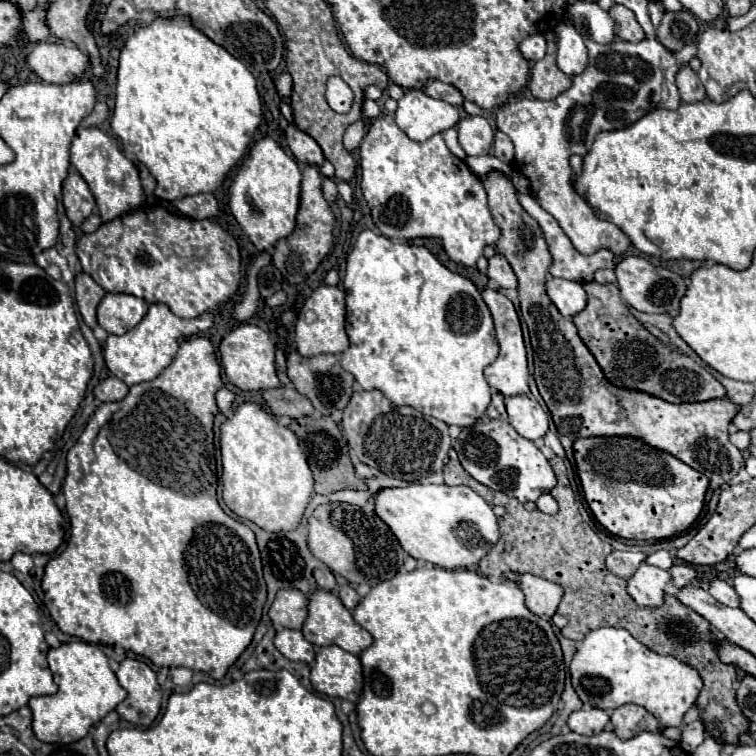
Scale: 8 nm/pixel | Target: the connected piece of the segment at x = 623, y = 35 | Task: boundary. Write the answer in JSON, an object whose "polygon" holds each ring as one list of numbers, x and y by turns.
{"polygon":[[615,4,611,10,609,10,609,16,615,20,615,34,621,38,621,40,627,40,627,42,641,42,645,38,645,32,643,28,639,26,639,22,635,20,635,14,621,6,621,4]]}

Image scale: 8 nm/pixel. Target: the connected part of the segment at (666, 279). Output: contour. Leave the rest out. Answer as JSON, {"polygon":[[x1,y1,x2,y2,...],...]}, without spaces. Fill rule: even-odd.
{"polygon":[[627,256,623,258,617,268,617,282,621,288,621,296,627,304,631,304,635,310,647,312,647,314,669,314,669,316,677,316,679,310,679,302,687,292,687,286,683,282,683,278,667,268,661,266,653,266,651,262,647,262,645,258,639,256]]}

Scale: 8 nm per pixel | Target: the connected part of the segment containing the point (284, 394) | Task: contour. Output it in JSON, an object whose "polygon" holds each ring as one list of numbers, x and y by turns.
{"polygon":[[281,386,281,388,273,388,273,390,265,390,263,398,265,398,265,404,269,406,269,410,273,410,273,414,277,418,281,418,281,416,301,418,301,416,311,416,315,412,309,398,299,394,295,388]]}

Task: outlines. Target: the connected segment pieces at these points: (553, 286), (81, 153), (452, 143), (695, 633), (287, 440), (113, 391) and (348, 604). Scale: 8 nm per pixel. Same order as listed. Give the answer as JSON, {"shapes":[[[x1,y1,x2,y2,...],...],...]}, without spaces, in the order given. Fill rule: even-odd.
{"shapes":[[[549,278,547,280,547,294,557,306,557,310,571,318,587,306,587,292,579,282,563,280,563,278]],[[77,128,75,138,71,144,71,164,77,168,77,172,83,176,83,180,89,184,99,214,103,222,111,222,113,218,119,218,121,214,127,214,129,210,141,206,145,202,145,194,139,180,137,166,119,150,117,140,107,136,99,128]],[[449,128,449,130,443,132,443,136,445,136,445,144,447,144,447,148,449,148,457,158,465,160,467,154,461,150,461,146,459,146,459,142,457,142,457,130,455,130,455,128]],[[553,456,549,464,557,476,553,498,559,502,559,512,553,516,537,510,527,512,523,504,517,502,517,498,481,486,479,482,469,478,469,474,465,474,457,458,449,460,443,468,443,478,447,486,465,484,473,488,479,496,483,496,489,504,501,504,507,508,507,514,501,518,501,538,497,546,493,546,493,550,479,562,481,572,489,578,495,576,499,580,505,580,505,572,529,572,533,576,559,584,563,588,563,600,557,612,569,620,569,624,561,630,561,634,569,640,579,642,589,630,595,630,597,626,621,626,629,630,633,638,637,638,649,650,663,656,675,656,679,662,693,666,703,678,703,690,699,692,695,706,701,712,699,720,703,722,705,732,719,744,741,744,741,736,751,732,749,720,741,714,741,708,735,700,737,670,733,664,725,664,719,660,719,636,713,632,703,616,681,604,675,596,665,594,663,604,657,608,639,608,633,598,629,598,625,590,625,580,605,568,605,556,613,550,611,544,599,538,597,532,581,518,575,506,563,460,559,456]],[[243,402,241,406,235,408,233,416,221,424,219,444,221,444,221,464,223,464,221,496,227,508,233,510,239,518,255,522,263,530,273,530,273,532,295,530,313,494,313,474,309,470,303,450,299,448,299,440,295,432,287,426,277,424,275,416,269,410,265,410,261,404]],[[107,376,103,382,99,382,93,388,93,394,99,402,117,402,117,400,125,398,127,392,129,392,129,386,125,382,121,382,117,376]],[[341,586,341,588,339,588,339,600,343,602,343,606,345,606,347,610,353,610,361,598,357,596,357,592,355,592,351,586]]]}

